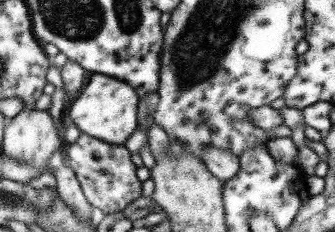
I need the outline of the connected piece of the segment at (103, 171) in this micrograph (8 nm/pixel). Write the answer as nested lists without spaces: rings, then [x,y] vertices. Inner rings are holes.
[[[81,132],[77,141],[63,153],[68,165],[83,189],[86,199],[106,214],[126,209],[135,199],[142,197],[142,181],[136,176],[137,167],[132,163],[131,153],[124,145],[109,144]]]

